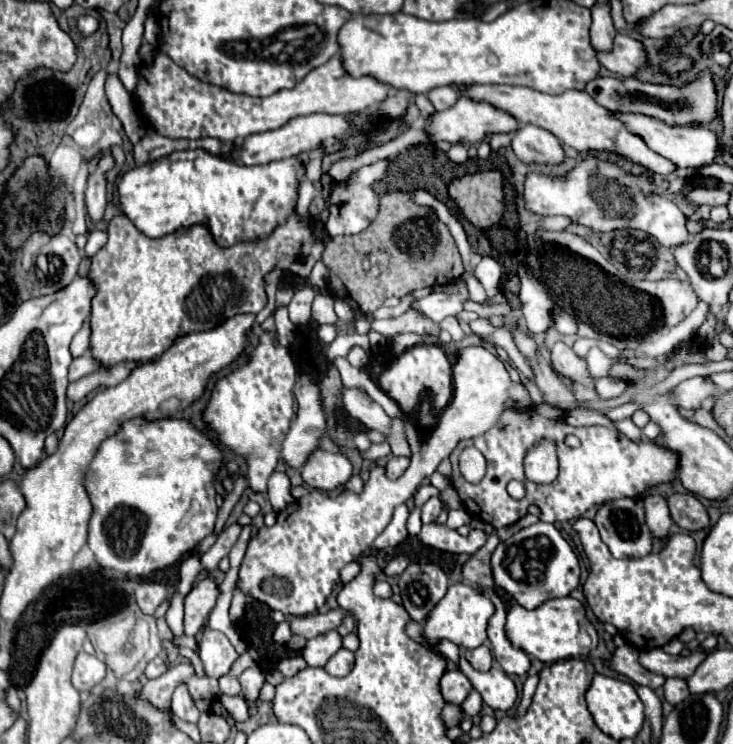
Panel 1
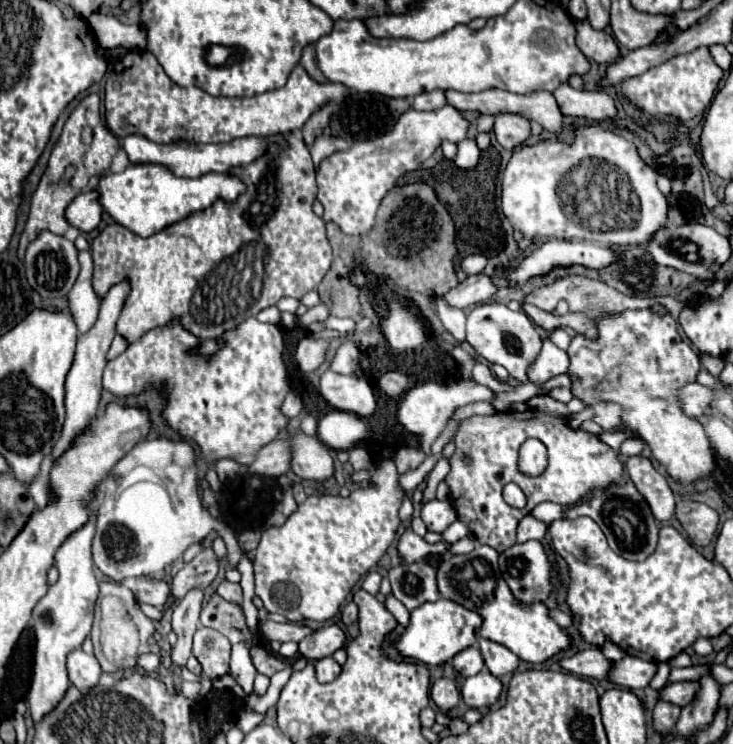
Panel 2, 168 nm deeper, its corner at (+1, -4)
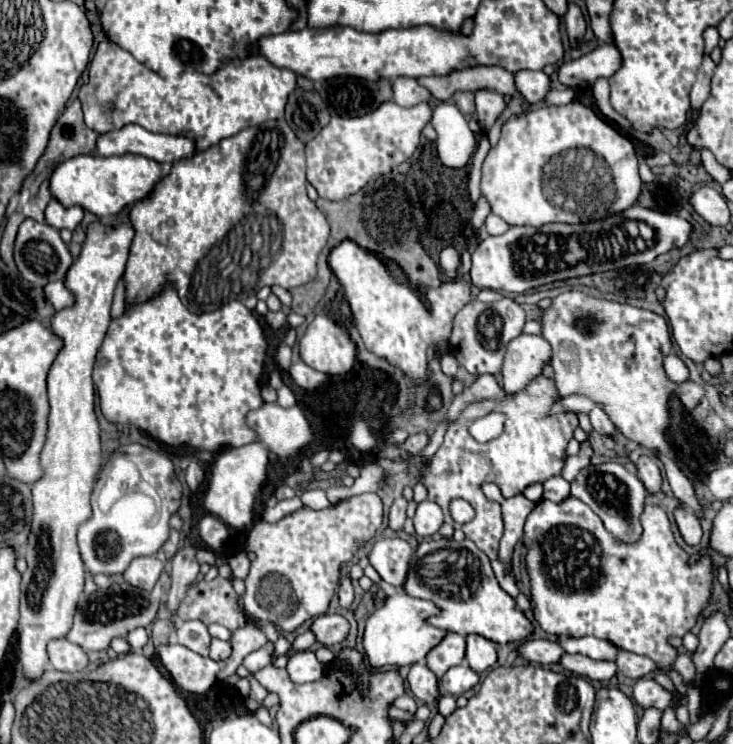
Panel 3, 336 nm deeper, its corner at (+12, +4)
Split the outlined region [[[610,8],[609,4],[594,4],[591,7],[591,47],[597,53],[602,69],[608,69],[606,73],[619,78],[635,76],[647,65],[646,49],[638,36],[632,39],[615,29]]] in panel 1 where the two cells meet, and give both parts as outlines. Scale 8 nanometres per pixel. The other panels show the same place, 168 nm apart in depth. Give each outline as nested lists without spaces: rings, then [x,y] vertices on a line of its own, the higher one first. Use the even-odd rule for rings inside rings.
[[[594,4],[591,7],[592,23],[589,28],[591,47],[597,54],[608,53],[613,49],[613,41],[618,30],[615,29],[610,16],[609,4]]]
[[[618,31],[615,35],[612,51],[608,53],[600,52],[597,54],[597,57],[599,63],[601,63],[602,69],[604,69],[604,71],[605,69],[608,69],[606,73],[615,75],[619,78],[627,78],[635,76],[638,71],[642,71],[642,69],[646,67],[648,55],[638,36],[636,36],[635,39],[632,39],[632,37],[626,37],[626,35],[622,35],[622,33],[624,32]]]

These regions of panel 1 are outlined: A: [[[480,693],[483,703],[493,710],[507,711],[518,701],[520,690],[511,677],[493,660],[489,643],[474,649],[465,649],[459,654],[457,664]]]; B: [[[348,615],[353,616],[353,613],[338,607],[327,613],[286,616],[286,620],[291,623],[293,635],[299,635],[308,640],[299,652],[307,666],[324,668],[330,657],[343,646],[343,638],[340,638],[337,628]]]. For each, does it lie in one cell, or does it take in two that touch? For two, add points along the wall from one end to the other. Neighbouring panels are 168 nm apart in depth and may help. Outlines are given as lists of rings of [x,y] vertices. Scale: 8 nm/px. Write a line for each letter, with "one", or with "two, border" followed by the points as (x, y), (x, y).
A: two, border (461, 653), (476, 670), (480, 671), (487, 671), (494, 661)
B: two, border (336, 630), (329, 630), (308, 640)

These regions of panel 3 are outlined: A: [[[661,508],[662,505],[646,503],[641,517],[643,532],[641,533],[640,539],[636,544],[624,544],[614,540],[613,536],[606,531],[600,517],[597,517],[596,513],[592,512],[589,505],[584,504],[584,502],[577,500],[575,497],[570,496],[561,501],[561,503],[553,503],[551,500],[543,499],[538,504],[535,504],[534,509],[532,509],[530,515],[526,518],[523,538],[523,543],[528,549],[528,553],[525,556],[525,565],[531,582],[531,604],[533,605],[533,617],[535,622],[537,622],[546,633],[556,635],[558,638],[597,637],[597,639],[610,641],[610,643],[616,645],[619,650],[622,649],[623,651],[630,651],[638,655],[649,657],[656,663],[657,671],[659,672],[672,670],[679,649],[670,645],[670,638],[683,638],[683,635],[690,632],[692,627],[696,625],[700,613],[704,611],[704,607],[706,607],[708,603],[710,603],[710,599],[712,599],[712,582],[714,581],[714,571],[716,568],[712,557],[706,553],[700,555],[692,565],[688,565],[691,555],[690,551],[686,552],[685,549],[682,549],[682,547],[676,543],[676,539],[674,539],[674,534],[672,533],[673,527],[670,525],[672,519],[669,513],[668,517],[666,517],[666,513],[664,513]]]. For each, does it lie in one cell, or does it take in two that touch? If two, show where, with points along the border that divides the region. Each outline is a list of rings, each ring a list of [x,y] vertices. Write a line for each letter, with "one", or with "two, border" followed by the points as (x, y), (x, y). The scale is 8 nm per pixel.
A: one

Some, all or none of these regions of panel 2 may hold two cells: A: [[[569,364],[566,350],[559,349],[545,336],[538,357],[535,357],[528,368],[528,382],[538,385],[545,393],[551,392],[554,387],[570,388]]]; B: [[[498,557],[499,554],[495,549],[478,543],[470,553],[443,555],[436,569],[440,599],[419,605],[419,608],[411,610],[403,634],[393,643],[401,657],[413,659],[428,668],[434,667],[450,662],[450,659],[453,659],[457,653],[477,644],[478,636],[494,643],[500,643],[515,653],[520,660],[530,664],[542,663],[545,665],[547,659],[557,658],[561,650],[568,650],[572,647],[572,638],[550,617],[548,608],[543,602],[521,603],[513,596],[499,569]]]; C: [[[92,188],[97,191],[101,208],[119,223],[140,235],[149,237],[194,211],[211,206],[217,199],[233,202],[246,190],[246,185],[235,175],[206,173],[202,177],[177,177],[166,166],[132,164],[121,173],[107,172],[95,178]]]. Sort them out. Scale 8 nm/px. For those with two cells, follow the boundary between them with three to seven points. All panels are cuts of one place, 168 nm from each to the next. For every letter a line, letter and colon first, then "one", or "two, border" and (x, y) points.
A: two, border (567, 374), (561, 373), (552, 377), (540, 388)
B: two, border (440, 598), (452, 600), (474, 610), (479, 615), (482, 623), (475, 630), (477, 636)
C: one

